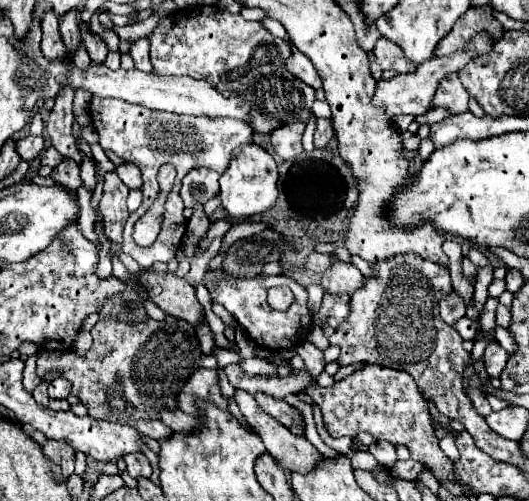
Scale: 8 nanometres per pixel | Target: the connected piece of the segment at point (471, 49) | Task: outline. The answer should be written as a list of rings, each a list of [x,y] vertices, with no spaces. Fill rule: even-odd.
[[[480,31],[480,33],[476,33],[476,37],[472,37],[472,41],[466,45],[464,51],[456,51],[454,55],[448,55],[448,57],[428,59],[428,61],[420,63],[412,73],[402,73],[402,75],[396,75],[388,81],[378,81],[374,103],[386,105],[386,111],[390,113],[390,117],[394,117],[394,115],[422,115],[422,113],[426,113],[426,109],[438,89],[440,79],[448,73],[458,73],[468,61],[490,53],[492,45],[494,45],[494,37],[488,31]]]

